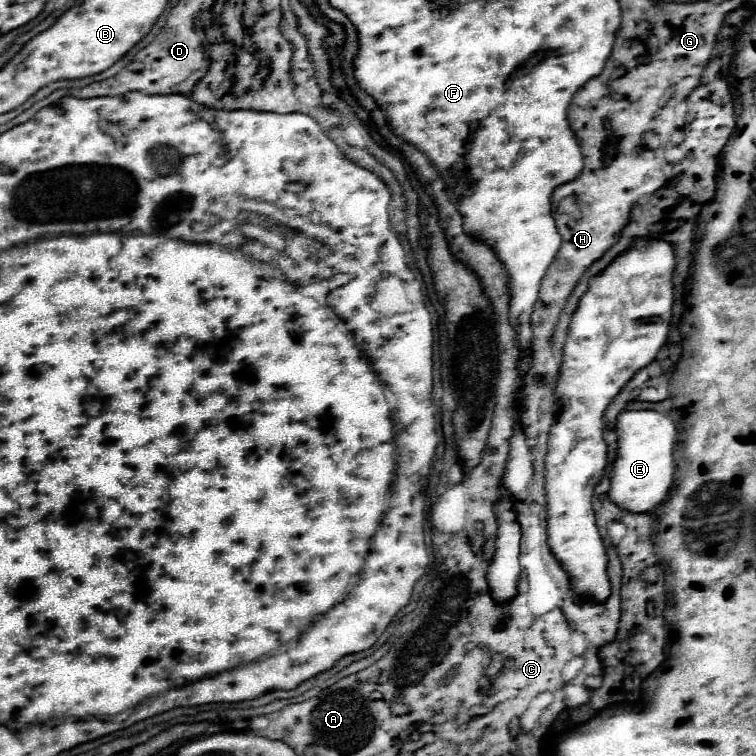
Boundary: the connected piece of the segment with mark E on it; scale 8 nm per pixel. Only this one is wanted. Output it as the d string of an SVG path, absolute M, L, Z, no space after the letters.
M622 411L616 419L618 457L614 461L608 497L630 513L646 513L654 509L674 483L674 421L658 411Z

